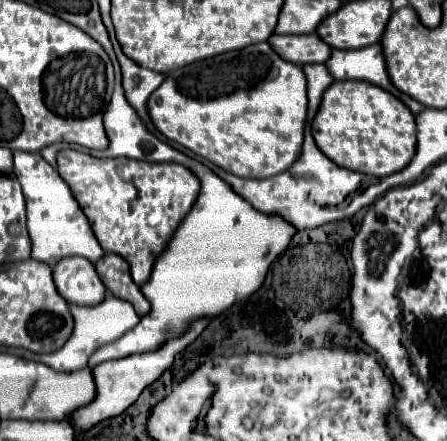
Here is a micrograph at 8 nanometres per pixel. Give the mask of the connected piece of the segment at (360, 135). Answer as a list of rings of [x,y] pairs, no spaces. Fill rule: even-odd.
[[[334,81],[312,123],[320,151],[336,165],[374,177],[404,169],[416,153],[416,123],[412,111],[394,95],[367,81]]]

